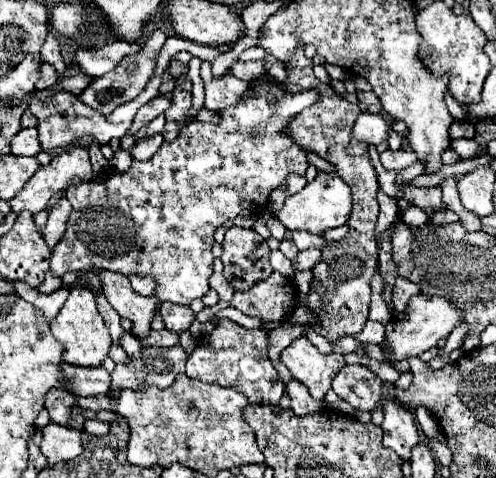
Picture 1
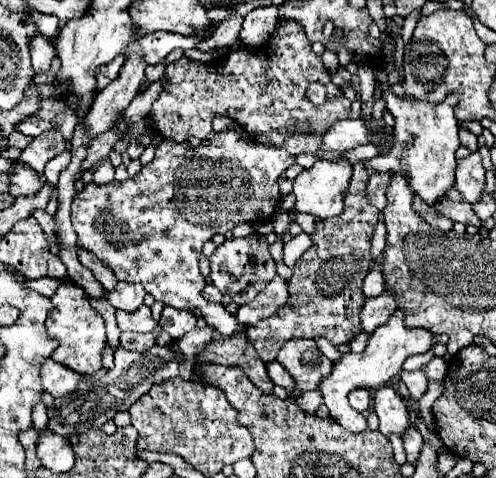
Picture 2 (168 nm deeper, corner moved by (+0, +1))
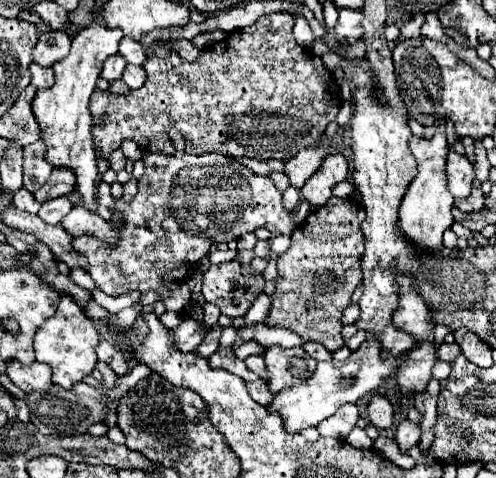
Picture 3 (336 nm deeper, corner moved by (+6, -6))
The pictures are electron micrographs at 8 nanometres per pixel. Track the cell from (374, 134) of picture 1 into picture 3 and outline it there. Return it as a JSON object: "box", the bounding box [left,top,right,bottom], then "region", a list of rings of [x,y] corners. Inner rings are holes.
{"box":[285,135,333,191],"region":[[[323,135],[321,145],[315,145],[315,147],[309,147],[309,149],[301,149],[295,157],[285,161],[285,175],[289,177],[289,185],[291,187],[301,191],[305,181],[313,175],[313,171],[317,171],[317,167],[321,165],[323,157],[329,153],[331,143],[333,143],[333,139]]]}

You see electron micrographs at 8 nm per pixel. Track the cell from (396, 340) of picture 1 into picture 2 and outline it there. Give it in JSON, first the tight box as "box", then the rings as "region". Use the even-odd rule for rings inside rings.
{"box":[319,310,433,432],"region":[[[395,310],[391,320],[383,326],[379,326],[373,334],[371,340],[365,348],[365,352],[355,354],[349,352],[345,354],[333,368],[329,378],[323,378],[323,384],[319,386],[323,398],[325,398],[325,406],[329,408],[329,414],[333,420],[337,420],[343,428],[351,430],[351,432],[363,432],[368,428],[366,418],[347,402],[347,394],[353,388],[379,388],[383,384],[387,384],[397,372],[401,372],[401,366],[405,362],[407,356],[413,354],[423,354],[431,348],[433,344],[433,334],[425,328],[407,328],[405,326],[405,312],[403,310]]]}

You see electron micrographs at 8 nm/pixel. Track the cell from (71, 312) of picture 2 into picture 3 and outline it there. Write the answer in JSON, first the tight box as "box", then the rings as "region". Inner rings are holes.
{"box":[33,295,99,389],"region":[[[69,295],[61,297],[57,313],[37,329],[35,341],[33,341],[37,361],[47,363],[51,367],[53,383],[63,389],[73,387],[75,383],[79,383],[83,377],[87,377],[95,369],[97,343],[99,343],[99,333],[93,321],[83,313],[83,309]]]}

